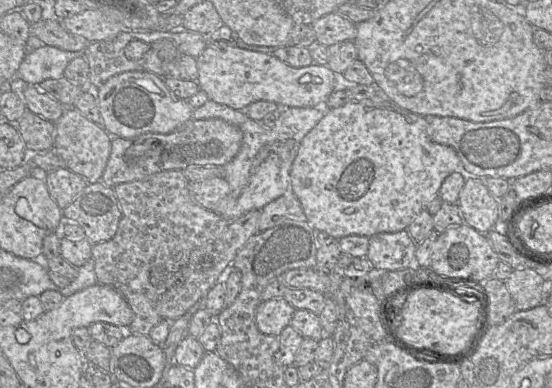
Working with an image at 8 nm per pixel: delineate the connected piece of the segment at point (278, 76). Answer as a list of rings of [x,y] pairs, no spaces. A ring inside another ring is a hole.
[[[208,45],[197,57],[197,69],[200,90],[212,101],[239,111],[260,100],[274,102],[280,107],[324,107],[329,95],[342,85],[340,77],[327,65],[312,63],[294,68],[273,54],[238,47]]]

